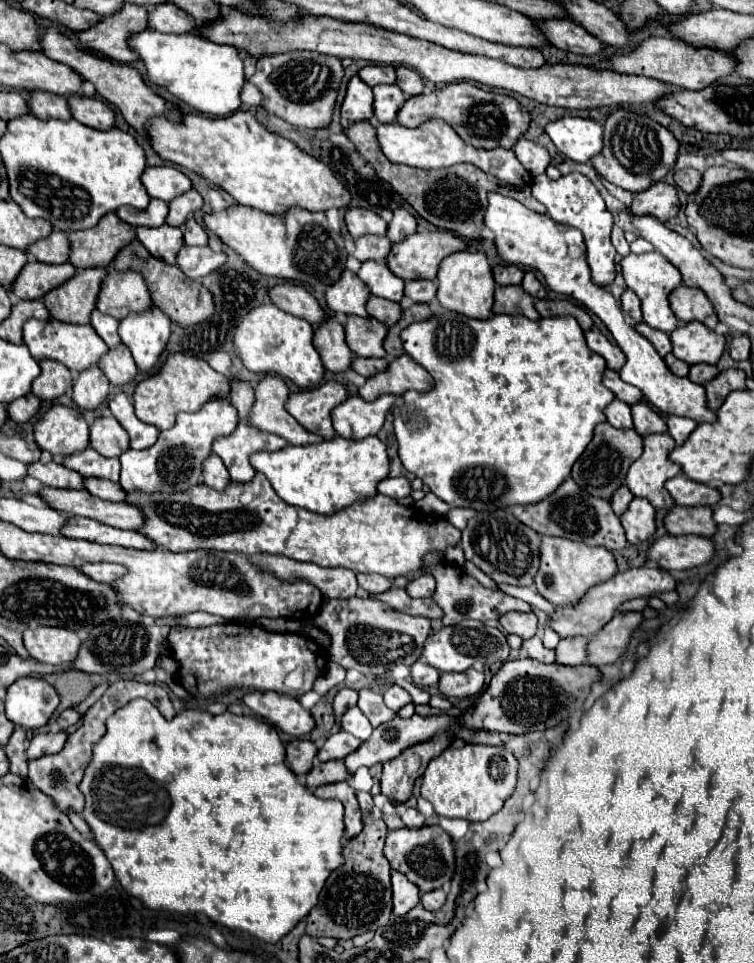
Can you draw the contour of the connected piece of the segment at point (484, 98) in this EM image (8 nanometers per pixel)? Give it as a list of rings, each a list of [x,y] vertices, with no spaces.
[[[467,81],[447,83],[445,87],[431,93],[409,97],[397,113],[397,123],[405,127],[417,127],[419,123],[425,123],[429,119],[441,119],[449,123],[467,145],[477,149],[513,149],[531,121],[529,113],[517,103],[515,97],[491,89],[481,89]]]

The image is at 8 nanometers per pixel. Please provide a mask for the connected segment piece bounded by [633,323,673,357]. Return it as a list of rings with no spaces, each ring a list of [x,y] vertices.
[[[635,323],[633,327],[635,327],[635,331],[639,331],[645,339],[649,339],[653,343],[653,347],[657,349],[657,353],[661,357],[665,357],[665,355],[669,355],[673,351],[673,345],[671,345],[671,339],[669,339],[667,333],[659,331],[659,329],[653,329],[647,323]]]

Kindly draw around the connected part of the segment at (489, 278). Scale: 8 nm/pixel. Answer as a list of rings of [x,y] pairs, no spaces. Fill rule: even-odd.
[[[459,251],[443,259],[437,275],[437,285],[437,301],[441,307],[475,319],[489,319],[493,315],[491,309],[495,295],[495,279],[487,257],[481,251]]]

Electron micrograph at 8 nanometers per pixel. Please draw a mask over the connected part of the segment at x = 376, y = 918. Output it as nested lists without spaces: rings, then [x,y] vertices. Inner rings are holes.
[[[357,791],[357,799],[363,813],[363,831],[349,839],[343,847],[345,863],[329,875],[317,907],[307,917],[307,933],[313,937],[335,937],[351,939],[365,931],[375,931],[383,927],[393,917],[391,901],[391,867],[383,855],[383,843],[387,837],[387,827],[383,823],[383,813],[375,807],[371,793]]]

